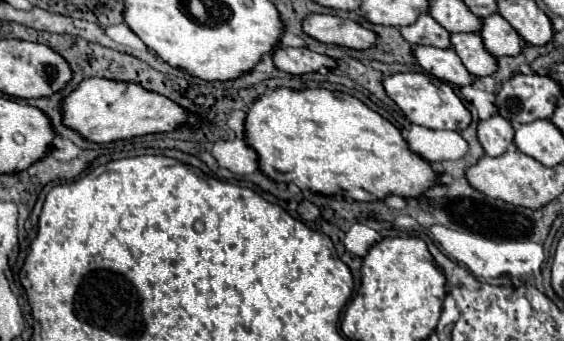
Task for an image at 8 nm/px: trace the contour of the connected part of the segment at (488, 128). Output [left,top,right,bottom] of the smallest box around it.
[478,115,514,157]

